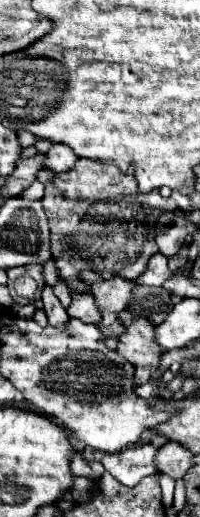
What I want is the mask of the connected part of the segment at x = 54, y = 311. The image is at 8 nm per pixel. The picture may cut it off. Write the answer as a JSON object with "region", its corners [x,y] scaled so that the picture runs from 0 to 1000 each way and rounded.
{"region":[[[230,551],[220,563],[210,563],[210,586],[220,586],[220,602],[240,609],[240,625],[280,629],[280,632],[310,632],[310,625],[330,625],[330,617],[340,617],[340,605],[310,594],[310,586],[280,578],[250,551]]]}

